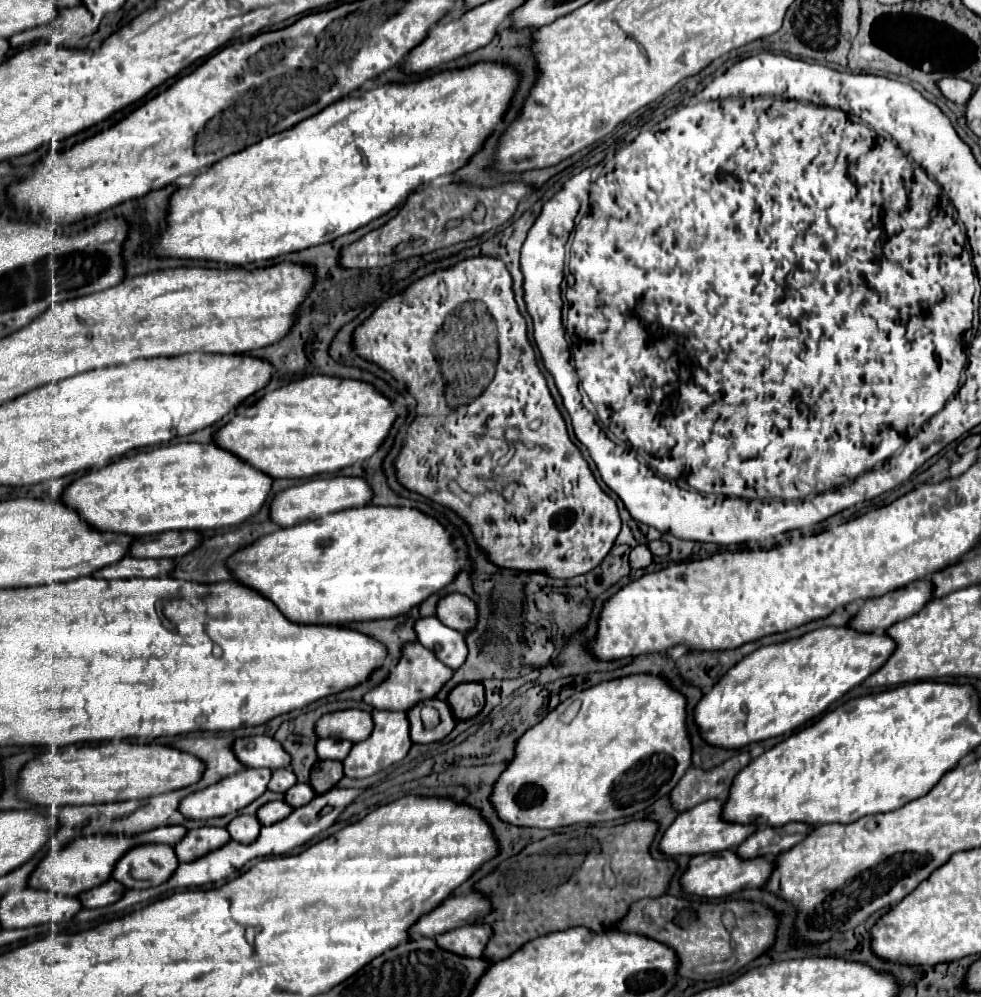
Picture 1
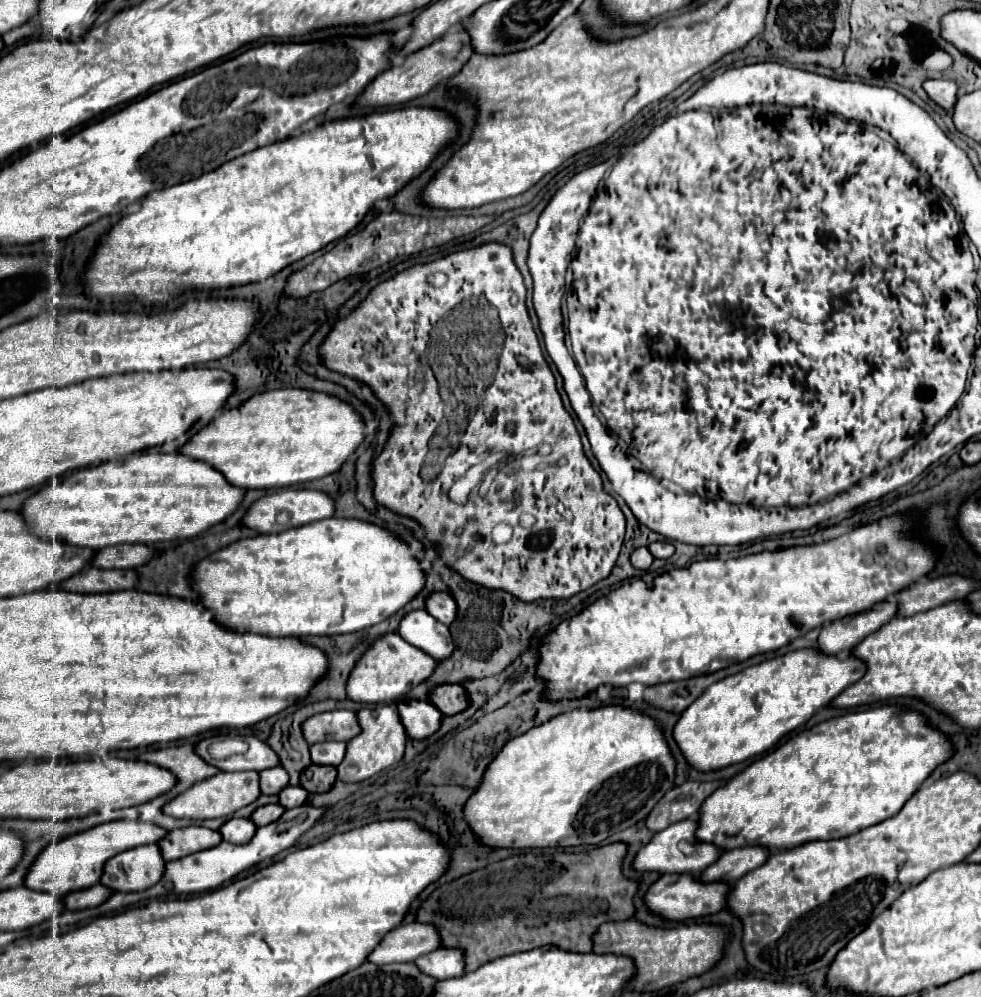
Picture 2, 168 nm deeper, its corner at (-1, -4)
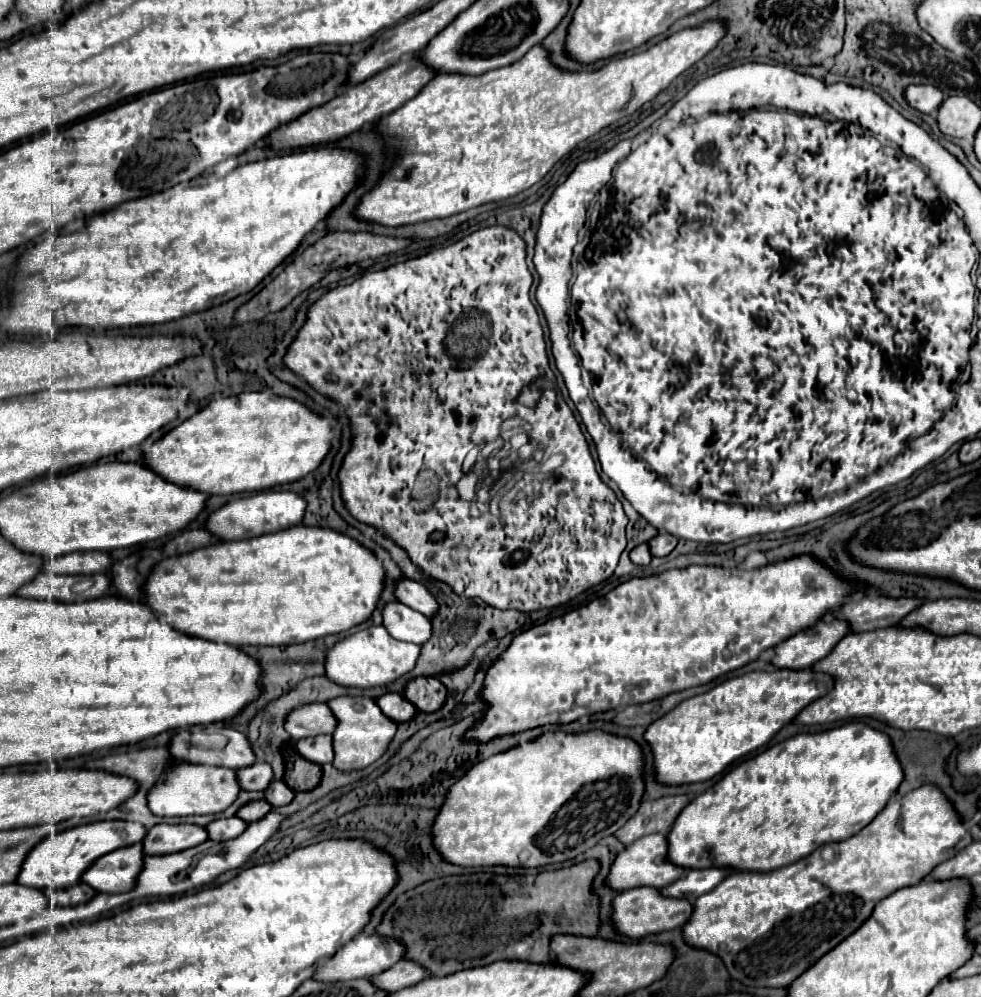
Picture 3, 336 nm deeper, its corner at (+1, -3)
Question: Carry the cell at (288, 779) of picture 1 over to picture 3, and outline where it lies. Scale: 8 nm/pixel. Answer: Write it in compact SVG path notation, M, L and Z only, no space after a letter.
M255 761L249 767L237 769L237 783L241 783L243 791L265 791L273 779L273 771L267 763Z

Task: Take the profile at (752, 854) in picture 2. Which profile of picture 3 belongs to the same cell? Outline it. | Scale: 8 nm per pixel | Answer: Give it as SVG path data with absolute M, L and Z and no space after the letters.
M715 867L693 869L693 871L687 871L685 875L681 875L681 879L677 879L677 883L663 887L661 893L665 897L673 897L673 899L695 901L699 895L705 895L707 891L717 887L717 883L721 883L721 879L725 879L729 873L731 871L727 871L727 869L715 869Z

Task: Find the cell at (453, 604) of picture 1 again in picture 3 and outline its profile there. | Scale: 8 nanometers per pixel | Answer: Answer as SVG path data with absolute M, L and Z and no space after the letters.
M407 577L399 579L395 583L395 597L397 601L401 601L403 605L419 611L419 613L425 613L427 617L433 617L435 611L437 611L437 601L435 597L417 581L411 581Z

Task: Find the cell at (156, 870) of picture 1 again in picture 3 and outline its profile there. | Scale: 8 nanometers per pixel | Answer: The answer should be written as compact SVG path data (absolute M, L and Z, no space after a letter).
M143 845L123 847L103 855L85 871L83 881L99 893L125 893L135 887L137 875L143 869Z

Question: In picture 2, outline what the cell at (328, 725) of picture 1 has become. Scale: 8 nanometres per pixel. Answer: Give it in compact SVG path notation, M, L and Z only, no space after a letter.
M349 710L315 714L303 722L303 734L309 744L327 742L327 740L349 742L359 732L361 732L361 726L357 722L357 714Z

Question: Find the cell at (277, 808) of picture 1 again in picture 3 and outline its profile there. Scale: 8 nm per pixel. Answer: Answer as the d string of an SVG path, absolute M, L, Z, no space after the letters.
M261 799L261 801L251 801L251 803L243 805L243 807L237 811L237 815L251 815L253 819L255 819L255 815L257 815L257 819L263 819L269 811L271 811L271 805L269 805L265 799Z

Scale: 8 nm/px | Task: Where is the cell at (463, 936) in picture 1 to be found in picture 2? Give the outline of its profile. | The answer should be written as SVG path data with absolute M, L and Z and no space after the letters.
M437 948L435 952L429 952L427 956L421 956L415 960L415 964L429 976L435 976L439 980L447 978L459 978L465 974L465 956L461 948Z

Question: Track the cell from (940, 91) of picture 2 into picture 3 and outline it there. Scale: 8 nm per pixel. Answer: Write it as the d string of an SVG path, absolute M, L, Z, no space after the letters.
M909 85L905 89L905 101L925 115L935 115L943 101L943 93L933 85Z

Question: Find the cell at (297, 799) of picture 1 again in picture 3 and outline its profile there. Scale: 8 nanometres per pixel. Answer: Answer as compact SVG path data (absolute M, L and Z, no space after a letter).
M273 781L269 783L269 787L263 791L265 793L265 799L273 805L273 807L283 807L283 805L289 805L295 797L295 791L287 787L287 783L283 781Z

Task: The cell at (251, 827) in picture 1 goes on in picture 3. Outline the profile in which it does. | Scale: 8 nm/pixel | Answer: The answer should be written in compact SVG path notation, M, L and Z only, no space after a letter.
M229 817L229 819L217 819L211 821L205 829L209 831L209 839L213 841L229 841L237 835L241 835L241 831L245 831L247 823L239 817Z

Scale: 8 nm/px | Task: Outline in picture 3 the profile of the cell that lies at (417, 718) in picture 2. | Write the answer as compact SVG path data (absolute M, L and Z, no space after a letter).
M385 693L381 697L375 699L375 703L381 707L381 711L393 719L395 723L403 723L413 719L415 715L415 707L411 703L405 703L405 697L401 697L399 693Z

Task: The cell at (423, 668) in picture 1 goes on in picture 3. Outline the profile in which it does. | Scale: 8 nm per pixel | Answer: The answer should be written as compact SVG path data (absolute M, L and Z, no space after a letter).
M367 627L345 639L337 641L325 655L325 675L341 685L351 687L375 687L395 681L409 673L419 657L419 645L393 639L385 627Z

